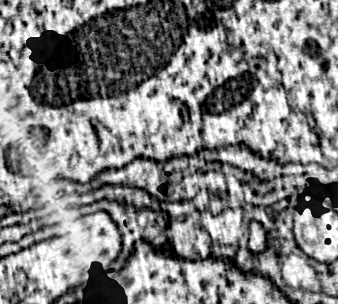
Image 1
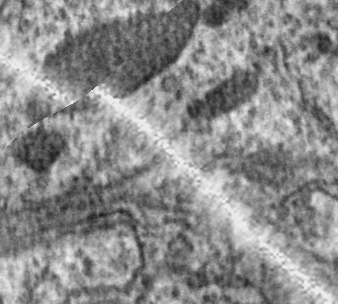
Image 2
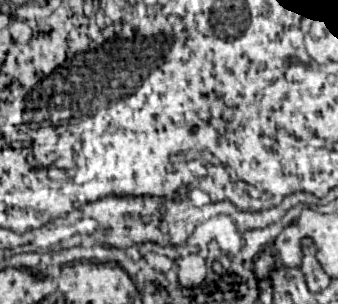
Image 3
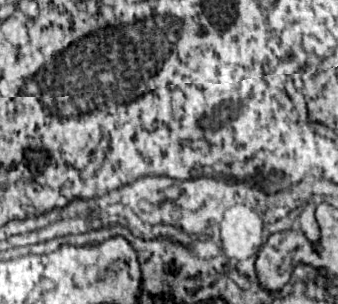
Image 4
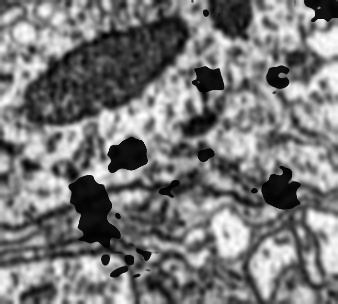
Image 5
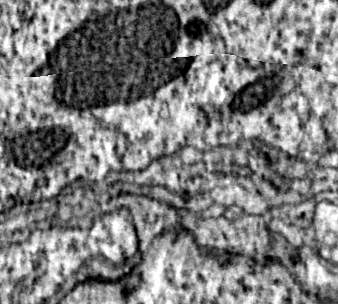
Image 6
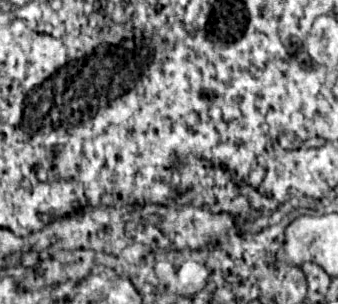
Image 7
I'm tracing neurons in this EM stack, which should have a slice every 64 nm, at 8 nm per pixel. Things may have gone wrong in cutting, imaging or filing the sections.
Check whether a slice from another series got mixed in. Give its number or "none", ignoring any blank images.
none

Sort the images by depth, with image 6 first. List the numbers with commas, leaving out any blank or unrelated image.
6, 1, 2, 4, 5, 3, 7

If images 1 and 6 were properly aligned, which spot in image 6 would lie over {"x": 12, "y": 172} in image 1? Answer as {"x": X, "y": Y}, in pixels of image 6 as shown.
{"x": 19, "y": 165}

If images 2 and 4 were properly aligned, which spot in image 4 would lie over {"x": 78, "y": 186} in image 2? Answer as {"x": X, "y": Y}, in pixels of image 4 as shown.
{"x": 74, "y": 190}

